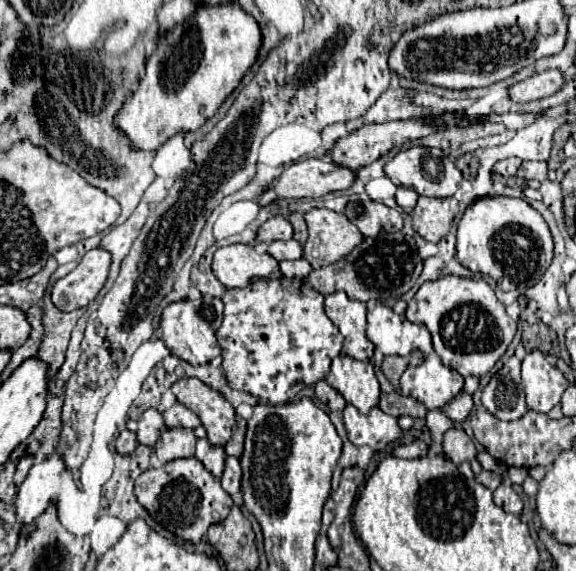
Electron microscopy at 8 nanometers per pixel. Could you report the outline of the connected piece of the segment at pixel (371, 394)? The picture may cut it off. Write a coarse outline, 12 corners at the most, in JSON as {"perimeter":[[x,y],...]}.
{"perimeter":[[339,355],[325,381],[363,415],[379,403],[373,365]]}

